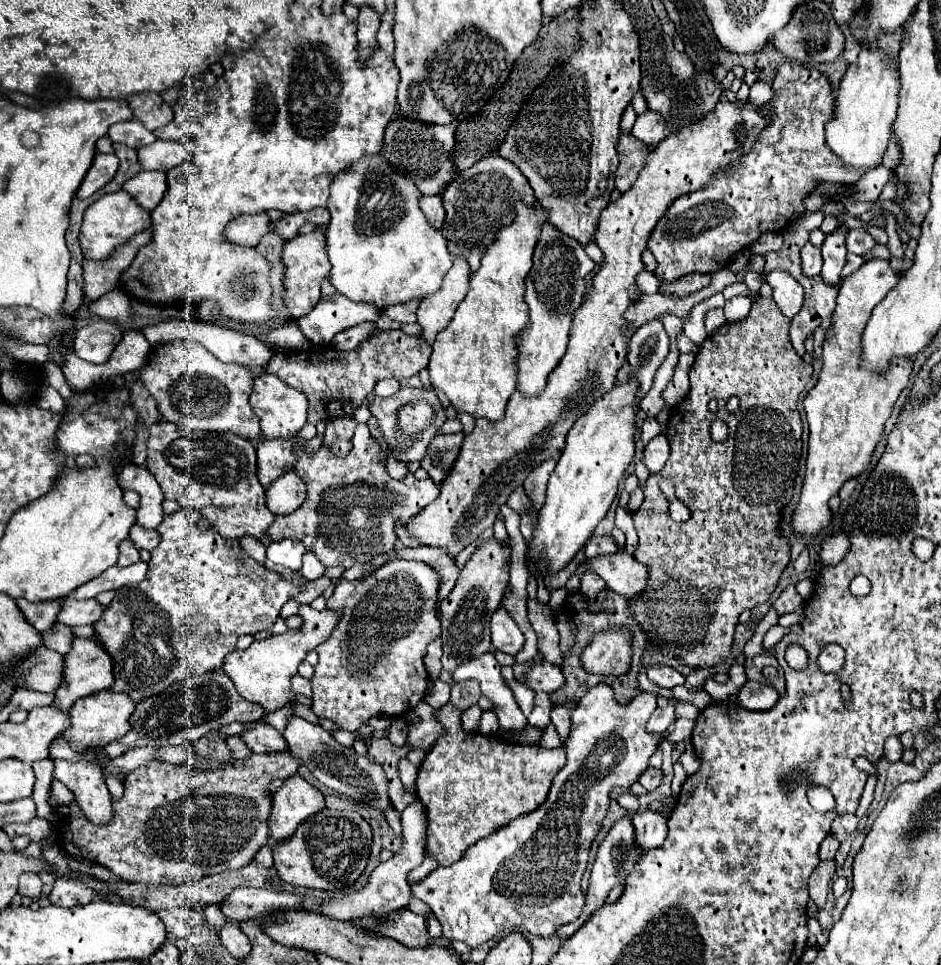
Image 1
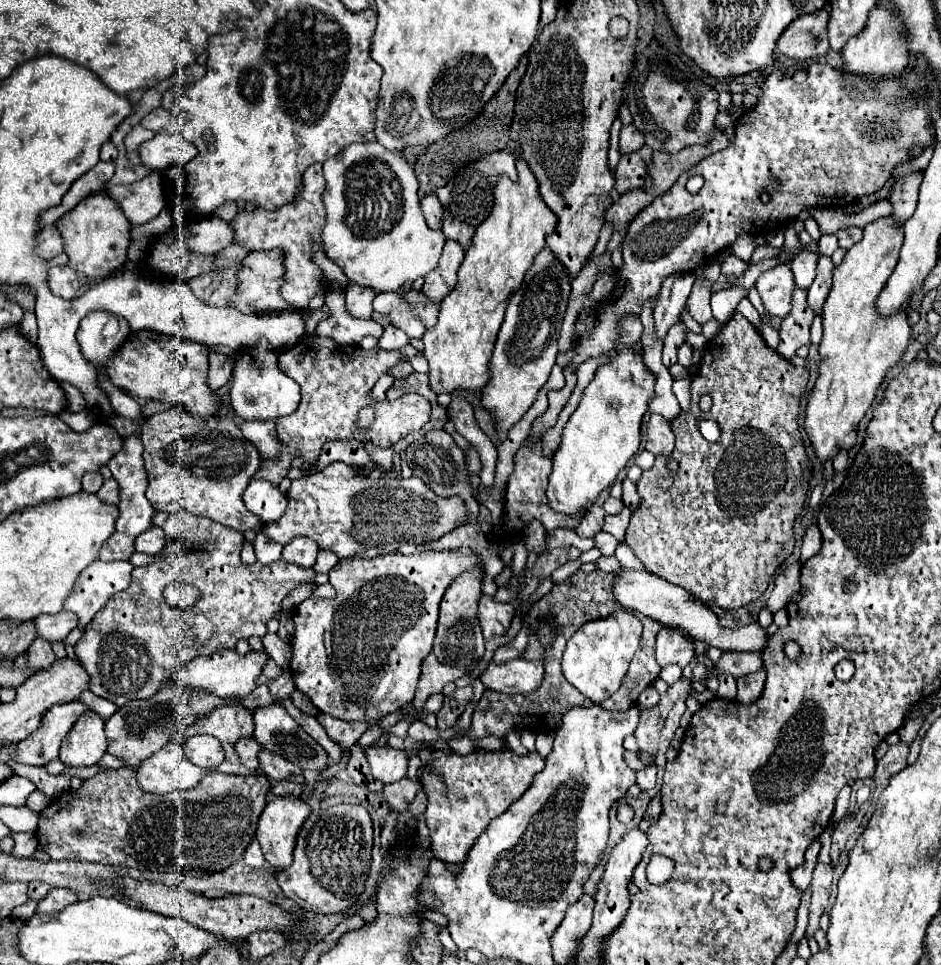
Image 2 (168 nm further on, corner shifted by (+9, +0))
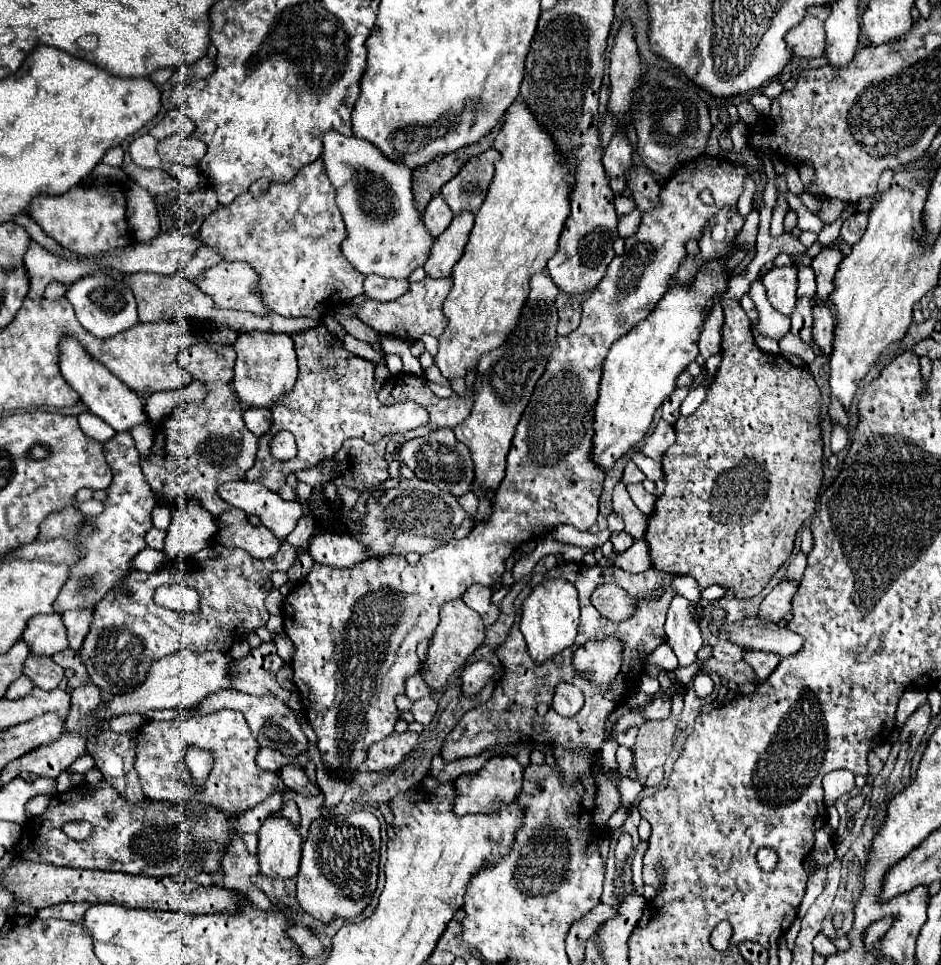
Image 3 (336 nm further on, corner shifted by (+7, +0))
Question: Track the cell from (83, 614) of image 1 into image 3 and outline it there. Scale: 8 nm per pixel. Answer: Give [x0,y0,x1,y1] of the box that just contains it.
[23,615,67,655]

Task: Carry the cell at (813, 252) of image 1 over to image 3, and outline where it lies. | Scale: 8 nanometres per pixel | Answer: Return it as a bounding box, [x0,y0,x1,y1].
[797,265,815,297]

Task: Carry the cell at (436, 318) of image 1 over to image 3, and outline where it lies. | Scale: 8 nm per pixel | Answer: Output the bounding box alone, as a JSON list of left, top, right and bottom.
[425,213,475,279]

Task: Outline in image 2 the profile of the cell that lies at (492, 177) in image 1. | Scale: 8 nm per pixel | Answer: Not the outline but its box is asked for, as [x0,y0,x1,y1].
[435,149,517,249]

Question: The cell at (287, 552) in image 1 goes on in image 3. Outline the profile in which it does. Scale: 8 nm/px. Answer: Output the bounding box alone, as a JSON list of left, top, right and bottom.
[217,509,283,561]

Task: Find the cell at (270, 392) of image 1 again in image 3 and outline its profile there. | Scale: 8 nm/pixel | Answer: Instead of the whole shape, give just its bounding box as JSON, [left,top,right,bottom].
[233,331,297,409]

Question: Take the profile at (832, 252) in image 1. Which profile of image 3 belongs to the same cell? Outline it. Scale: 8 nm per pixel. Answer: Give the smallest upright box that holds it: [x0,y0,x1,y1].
[813,303,833,355]

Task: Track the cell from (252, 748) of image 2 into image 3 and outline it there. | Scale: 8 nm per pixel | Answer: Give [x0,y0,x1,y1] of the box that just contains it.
[257,749,293,771]

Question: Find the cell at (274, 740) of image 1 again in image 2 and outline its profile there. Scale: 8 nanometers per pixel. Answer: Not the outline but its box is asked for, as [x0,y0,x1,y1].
[259,749,305,785]

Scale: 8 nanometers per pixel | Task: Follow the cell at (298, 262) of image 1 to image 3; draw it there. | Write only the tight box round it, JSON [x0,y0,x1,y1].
[195,261,271,315]

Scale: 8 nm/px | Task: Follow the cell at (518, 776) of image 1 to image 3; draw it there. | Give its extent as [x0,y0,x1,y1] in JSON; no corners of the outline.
[455,757,523,815]

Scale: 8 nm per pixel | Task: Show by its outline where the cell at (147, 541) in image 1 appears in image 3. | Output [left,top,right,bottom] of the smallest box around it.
[145,529,165,551]

